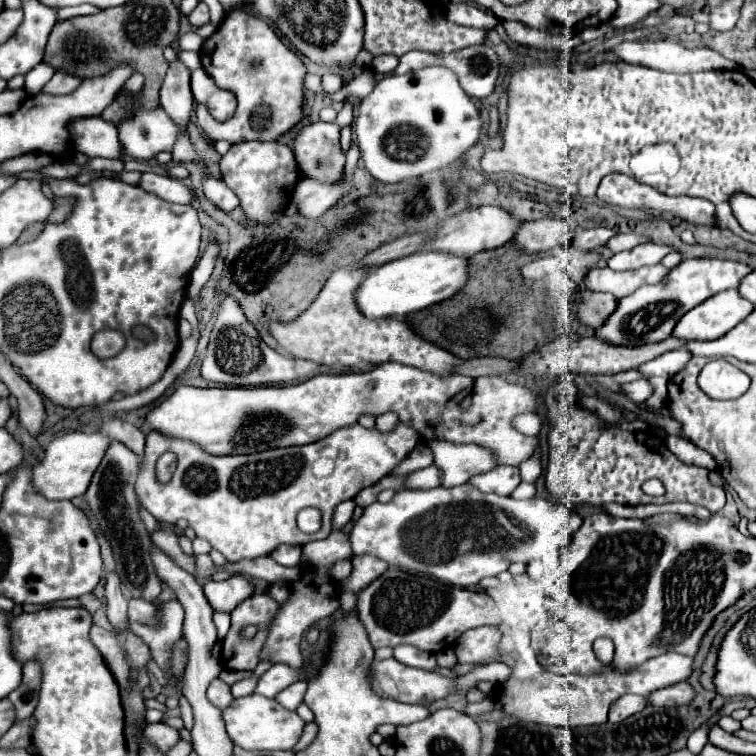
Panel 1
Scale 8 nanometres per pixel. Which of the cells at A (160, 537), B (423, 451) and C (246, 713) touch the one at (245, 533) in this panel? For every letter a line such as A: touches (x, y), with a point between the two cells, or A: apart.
A: touches (167, 523)
B: touches (406, 457)
C: apart

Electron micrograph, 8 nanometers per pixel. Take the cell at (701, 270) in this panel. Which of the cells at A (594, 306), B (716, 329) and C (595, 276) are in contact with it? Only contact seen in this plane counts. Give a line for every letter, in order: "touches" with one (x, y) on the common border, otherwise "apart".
A: touches (611, 315)
B: touches (700, 303)
C: touches (646, 286)

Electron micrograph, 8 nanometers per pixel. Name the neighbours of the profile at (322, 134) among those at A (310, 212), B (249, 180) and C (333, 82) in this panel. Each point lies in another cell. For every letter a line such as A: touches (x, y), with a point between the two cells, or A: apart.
A: touches (333, 183)
B: touches (296, 163)
C: apart

